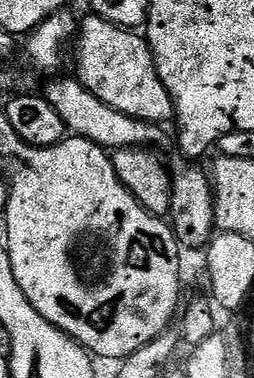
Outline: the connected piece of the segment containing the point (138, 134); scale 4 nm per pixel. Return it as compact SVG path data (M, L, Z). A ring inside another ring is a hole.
M75 77L56 78L48 82L42 89L43 97L62 116L67 133L77 138L88 138L94 144L103 146L109 151L124 150L128 146L137 148L155 147L155 142L160 138L161 127L151 122L134 120L98 100L98 96L91 94Z

